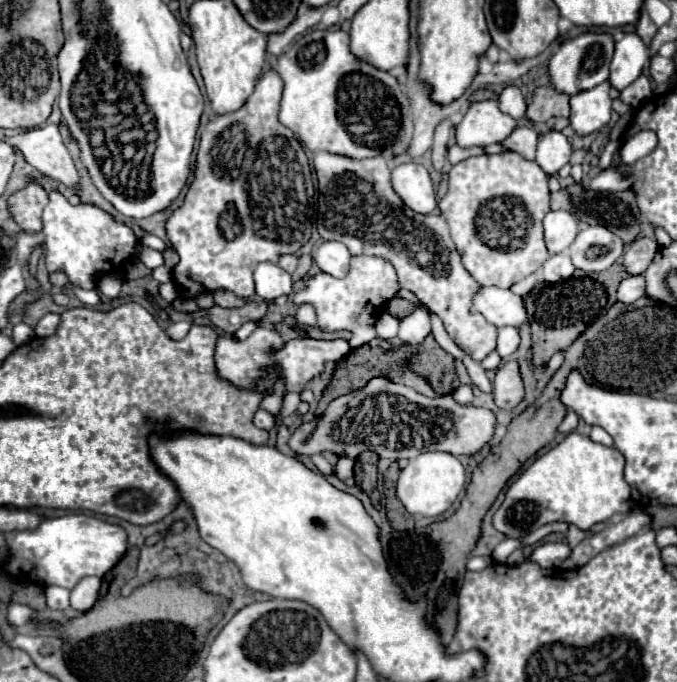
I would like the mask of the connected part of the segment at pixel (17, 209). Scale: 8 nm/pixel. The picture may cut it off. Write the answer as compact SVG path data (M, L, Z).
M27 185L9 197L11 215L25 231L41 231L41 213L47 205L47 193L41 185Z

